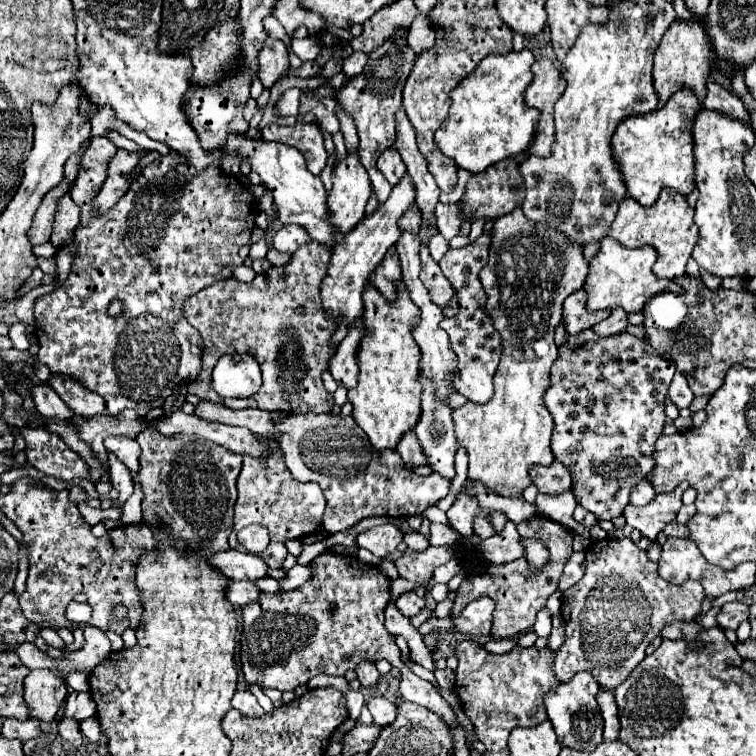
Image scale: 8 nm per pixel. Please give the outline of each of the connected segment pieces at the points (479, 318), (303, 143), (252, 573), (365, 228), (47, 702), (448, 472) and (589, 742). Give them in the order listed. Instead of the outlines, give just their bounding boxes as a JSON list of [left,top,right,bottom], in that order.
[[438,235,502,403],[262,123,326,175],[206,549,268,583],[320,175,416,327],[24,669,68,721],[414,371,458,481],[544,671,602,751]]

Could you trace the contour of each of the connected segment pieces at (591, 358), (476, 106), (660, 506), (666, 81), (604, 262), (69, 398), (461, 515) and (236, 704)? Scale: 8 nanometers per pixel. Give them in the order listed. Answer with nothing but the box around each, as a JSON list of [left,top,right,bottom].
[[544,329,676,519],[434,49,538,173],[624,481,690,541],[652,19,712,109],[584,237,682,313],[50,375,106,419],[446,495,478,537],[232,691,264,717]]

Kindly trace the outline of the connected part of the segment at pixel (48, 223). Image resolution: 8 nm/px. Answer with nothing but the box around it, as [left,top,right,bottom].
[30,179,74,245]

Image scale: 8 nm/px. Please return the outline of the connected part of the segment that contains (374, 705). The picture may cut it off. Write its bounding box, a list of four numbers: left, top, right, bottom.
[368,697,398,727]

